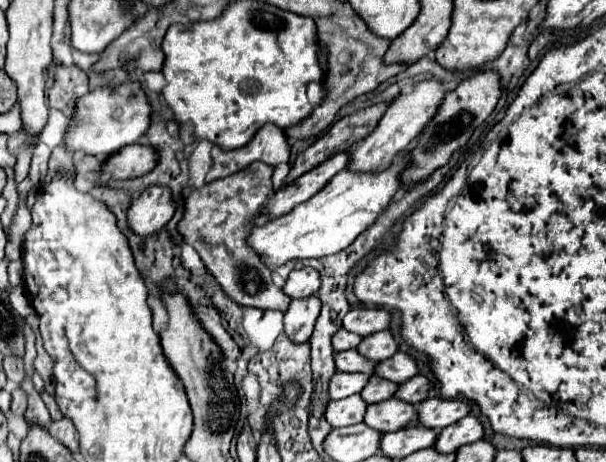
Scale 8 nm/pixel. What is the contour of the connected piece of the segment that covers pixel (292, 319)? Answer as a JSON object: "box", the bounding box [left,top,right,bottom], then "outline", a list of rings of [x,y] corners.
{"box":[285,295,321,343],"outline":[[[317,295],[293,299],[285,313],[285,333],[289,335],[289,339],[295,343],[309,341],[319,311],[321,311],[321,301],[317,299]]]}

